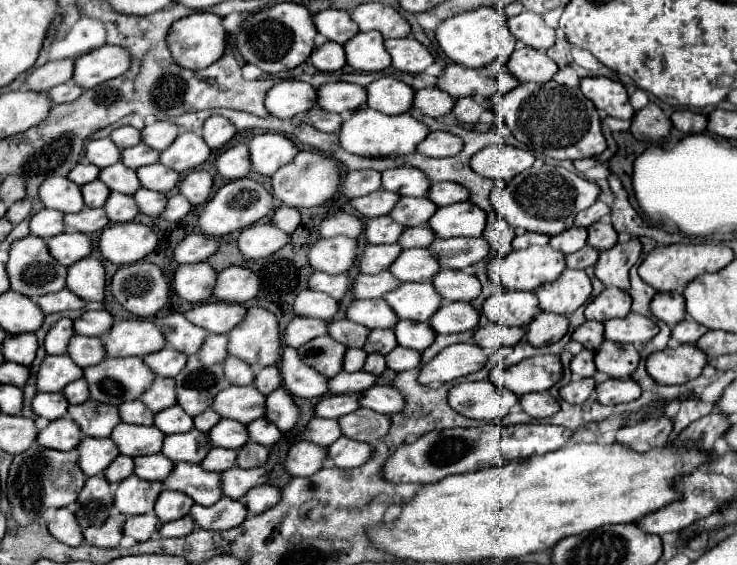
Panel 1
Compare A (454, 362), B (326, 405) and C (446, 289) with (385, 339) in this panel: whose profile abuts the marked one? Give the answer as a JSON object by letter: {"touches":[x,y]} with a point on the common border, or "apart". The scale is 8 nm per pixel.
{"A":"apart","B":"apart","C":"apart"}

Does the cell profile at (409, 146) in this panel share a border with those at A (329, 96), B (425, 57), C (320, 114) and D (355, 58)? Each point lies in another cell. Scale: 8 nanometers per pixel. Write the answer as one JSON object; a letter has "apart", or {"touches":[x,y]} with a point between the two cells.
{"A":{"touches":[355,110]},"B":"apart","C":{"touches":[341,124]},"D":"apart"}

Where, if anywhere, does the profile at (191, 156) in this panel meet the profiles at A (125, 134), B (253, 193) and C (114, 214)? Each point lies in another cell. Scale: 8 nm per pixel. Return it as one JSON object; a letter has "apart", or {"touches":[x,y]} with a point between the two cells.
{"A":"apart","B":"apart","C":"apart"}

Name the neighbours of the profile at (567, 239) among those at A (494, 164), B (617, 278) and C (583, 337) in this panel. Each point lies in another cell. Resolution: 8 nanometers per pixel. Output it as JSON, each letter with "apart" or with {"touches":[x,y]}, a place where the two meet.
{"A":"apart","B":"apart","C":"apart"}

